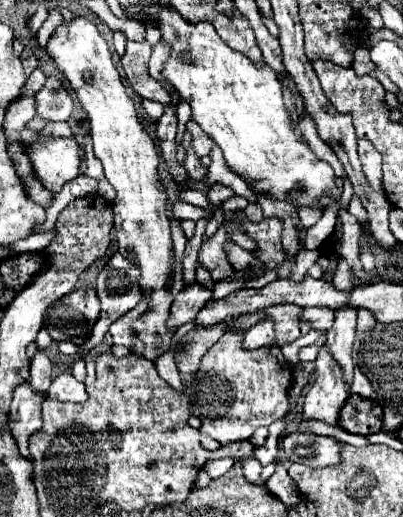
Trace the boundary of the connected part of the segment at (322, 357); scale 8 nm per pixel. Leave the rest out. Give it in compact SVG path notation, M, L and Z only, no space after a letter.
M326 345L320 347L314 361L316 381L304 397L304 417L320 419L328 425L338 425L338 411L348 399L348 387L344 387L344 375L340 375L340 365L332 355L328 355Z

